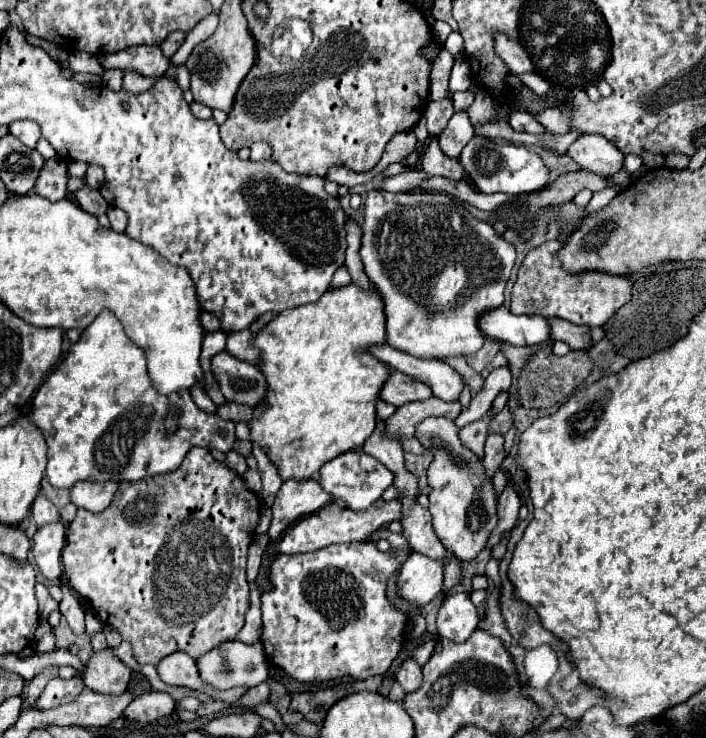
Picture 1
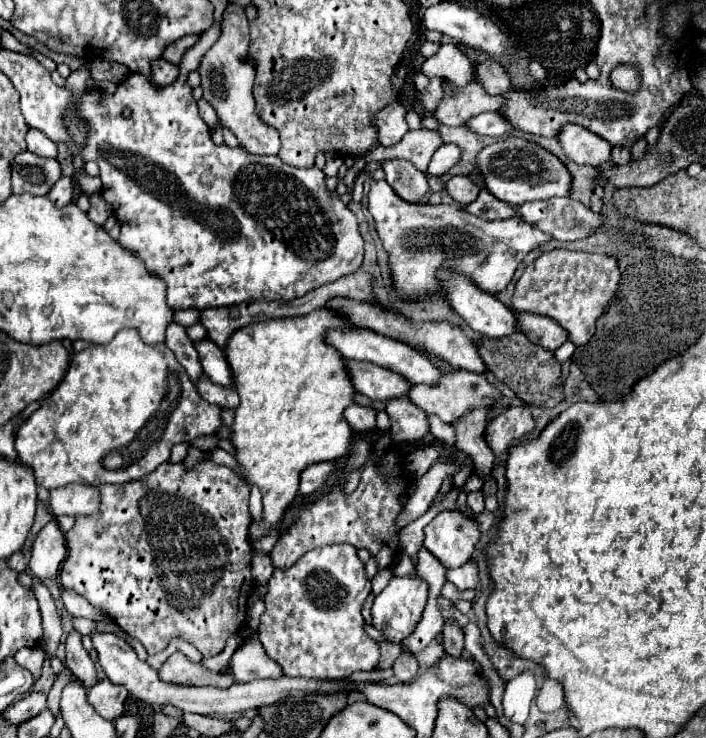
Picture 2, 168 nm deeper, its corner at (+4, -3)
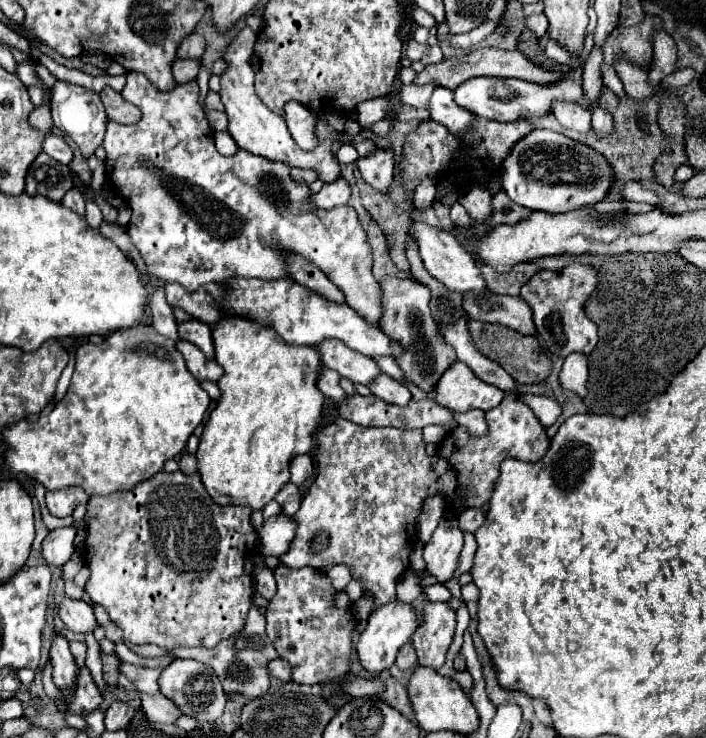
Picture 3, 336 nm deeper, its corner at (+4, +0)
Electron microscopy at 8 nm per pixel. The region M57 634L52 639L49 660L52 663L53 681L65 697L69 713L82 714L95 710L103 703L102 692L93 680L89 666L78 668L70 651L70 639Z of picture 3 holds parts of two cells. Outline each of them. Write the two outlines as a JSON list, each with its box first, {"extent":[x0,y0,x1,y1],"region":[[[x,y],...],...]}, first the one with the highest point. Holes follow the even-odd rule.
[{"extent":[49,634,78,706],"region":[[[57,634],[52,639],[51,649],[49,651],[49,660],[52,663],[53,681],[57,689],[63,693],[66,704],[69,706],[75,700],[77,691],[76,678],[78,675],[78,666],[75,656],[70,651],[70,639],[63,639]]]},{"extent":[67,664,103,714],"region":[[[84,664],[78,668],[76,683],[75,700],[67,706],[69,713],[82,714],[99,708],[103,703],[102,692],[97,688],[88,665]]]}]

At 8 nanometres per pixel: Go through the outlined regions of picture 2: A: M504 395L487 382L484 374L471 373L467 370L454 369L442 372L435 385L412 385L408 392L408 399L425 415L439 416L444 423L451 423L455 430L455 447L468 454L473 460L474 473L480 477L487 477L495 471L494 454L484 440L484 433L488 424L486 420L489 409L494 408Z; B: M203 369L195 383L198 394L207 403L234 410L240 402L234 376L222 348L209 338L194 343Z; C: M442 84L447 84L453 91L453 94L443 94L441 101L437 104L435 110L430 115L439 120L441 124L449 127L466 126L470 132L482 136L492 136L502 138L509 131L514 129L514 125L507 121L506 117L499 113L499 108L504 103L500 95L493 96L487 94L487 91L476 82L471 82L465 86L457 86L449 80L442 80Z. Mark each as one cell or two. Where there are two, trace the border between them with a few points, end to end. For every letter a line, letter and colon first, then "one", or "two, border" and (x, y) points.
A: two, border (488, 409), (472, 409), (449, 422)
B: two, border (203, 373), (214, 383), (233, 387)
C: two, border (497, 111), (481, 111), (476, 113), (464, 125)

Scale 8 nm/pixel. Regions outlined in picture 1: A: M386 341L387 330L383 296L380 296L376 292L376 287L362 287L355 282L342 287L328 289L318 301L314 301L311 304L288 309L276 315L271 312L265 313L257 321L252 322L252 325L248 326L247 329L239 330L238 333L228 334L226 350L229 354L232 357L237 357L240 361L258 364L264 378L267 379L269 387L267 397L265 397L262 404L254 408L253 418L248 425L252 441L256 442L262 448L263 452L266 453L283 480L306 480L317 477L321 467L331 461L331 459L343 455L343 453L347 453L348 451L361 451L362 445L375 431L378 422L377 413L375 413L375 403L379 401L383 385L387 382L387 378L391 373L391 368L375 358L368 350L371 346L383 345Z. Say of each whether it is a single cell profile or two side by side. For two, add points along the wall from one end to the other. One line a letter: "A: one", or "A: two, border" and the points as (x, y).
A: two, border (275, 315), (252, 339), (252, 343), (259, 350), (260, 364)

